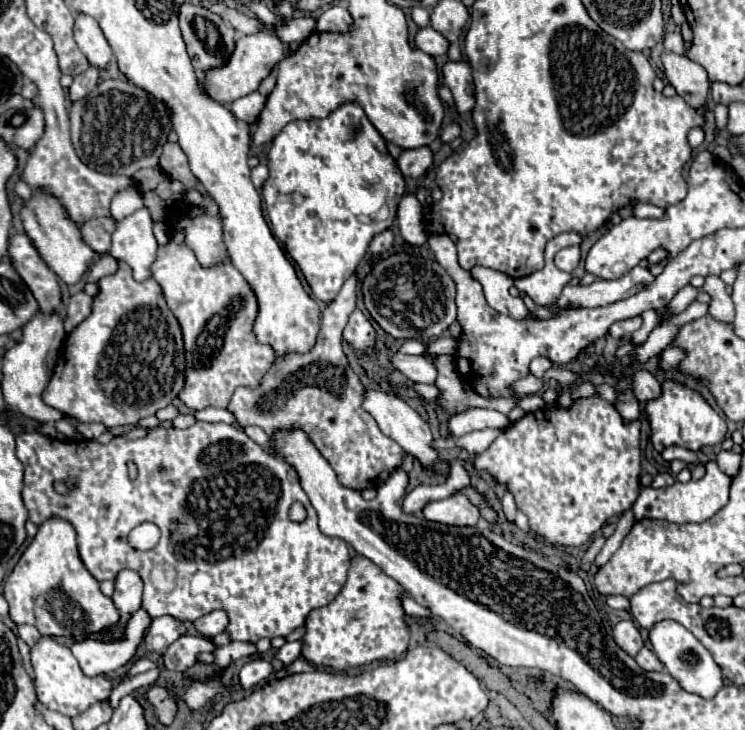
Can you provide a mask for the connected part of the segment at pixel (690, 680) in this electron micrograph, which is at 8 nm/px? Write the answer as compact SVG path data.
M670 620L658 622L650 630L650 642L652 642L654 654L660 658L660 662L666 666L666 670L680 682L680 686L684 690L694 692L702 698L714 698L718 694L718 690L724 686L722 670L714 662L712 654L696 640L696 636L692 632L688 632L678 622L670 622Z

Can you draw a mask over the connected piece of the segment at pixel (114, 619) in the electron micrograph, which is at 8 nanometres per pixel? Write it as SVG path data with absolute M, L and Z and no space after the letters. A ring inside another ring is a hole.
M50 518L38 528L36 538L4 584L4 598L10 604L12 620L36 626L42 636L84 640L120 624L114 602L100 592L98 580L82 566L74 528L60 518Z

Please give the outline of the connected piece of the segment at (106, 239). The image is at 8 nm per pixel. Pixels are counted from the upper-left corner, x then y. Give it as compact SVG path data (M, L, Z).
M92 218L78 224L82 240L98 254L110 248L110 236L114 232L114 218Z

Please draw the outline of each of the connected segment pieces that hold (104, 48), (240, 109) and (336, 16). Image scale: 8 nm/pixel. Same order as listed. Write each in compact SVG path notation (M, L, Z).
M76 14L76 26L74 26L74 38L82 54L88 58L90 66L98 70L108 70L112 62L112 50L106 42L98 22L86 14Z
M252 92L250 96L244 96L244 98L234 100L232 106L230 106L230 110L232 110L232 114L234 114L238 120L252 124L252 122L258 120L264 104L266 104L266 98L264 98L260 92Z
M332 6L318 18L318 32L346 32L350 22L350 12L344 6Z

